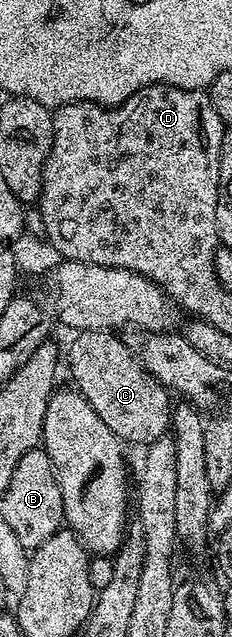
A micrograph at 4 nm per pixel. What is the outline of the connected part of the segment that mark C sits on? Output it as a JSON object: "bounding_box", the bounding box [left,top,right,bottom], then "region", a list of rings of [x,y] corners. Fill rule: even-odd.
{"bounding_box":[70,330,172,444],"region":[[[79,330],[70,342],[70,374],[74,377],[73,385],[92,404],[92,408],[112,428],[112,432],[123,443],[142,442],[149,444],[165,437],[170,429],[170,411],[172,409],[171,391],[161,386],[147,370],[136,360],[136,356],[123,344],[117,333],[108,330]]]}

